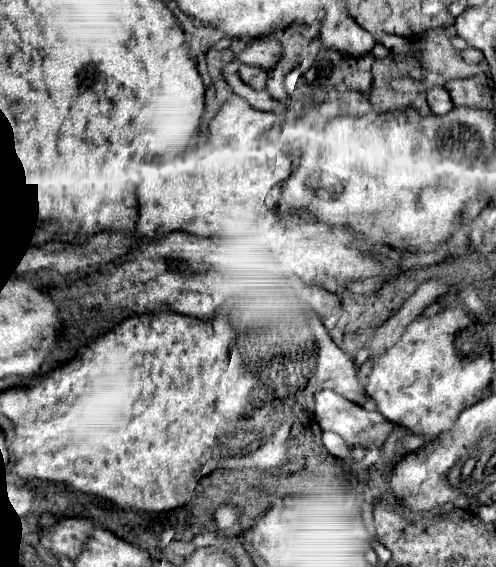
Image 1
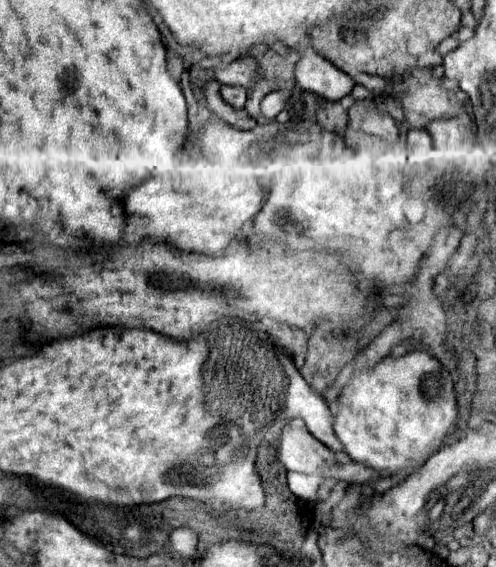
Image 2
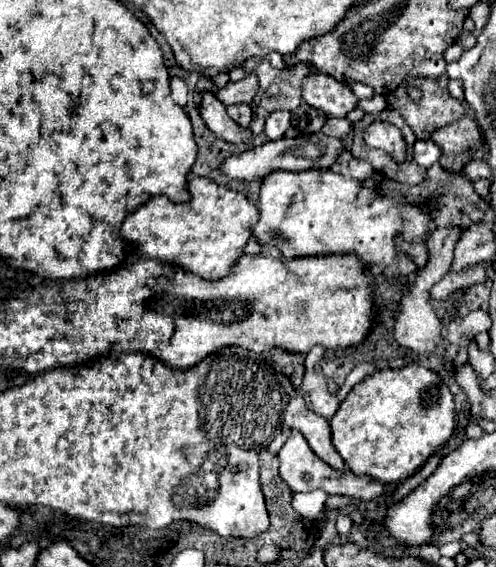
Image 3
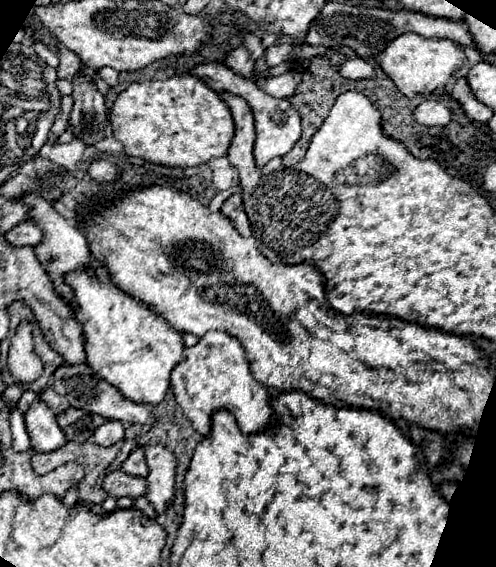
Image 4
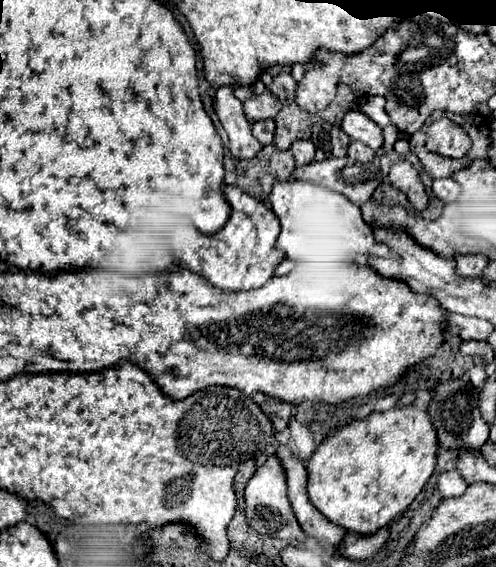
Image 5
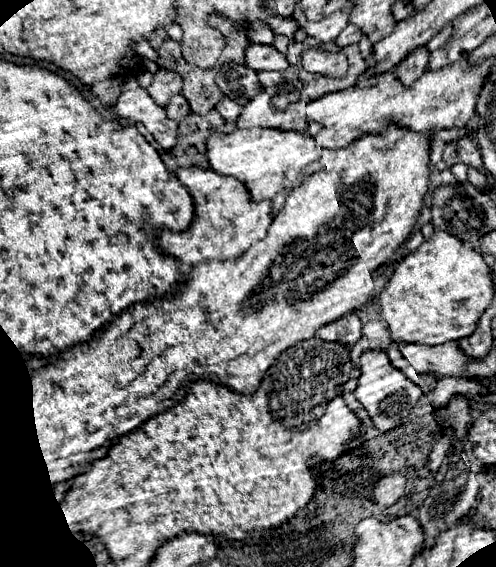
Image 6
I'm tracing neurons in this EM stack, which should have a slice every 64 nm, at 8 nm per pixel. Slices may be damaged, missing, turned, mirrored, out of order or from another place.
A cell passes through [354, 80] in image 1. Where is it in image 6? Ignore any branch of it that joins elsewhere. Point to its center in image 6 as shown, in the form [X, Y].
[268, 79]

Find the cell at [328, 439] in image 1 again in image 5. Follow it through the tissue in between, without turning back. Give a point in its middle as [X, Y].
[293, 558]

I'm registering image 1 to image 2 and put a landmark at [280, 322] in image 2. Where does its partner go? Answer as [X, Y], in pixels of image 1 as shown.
[310, 287]

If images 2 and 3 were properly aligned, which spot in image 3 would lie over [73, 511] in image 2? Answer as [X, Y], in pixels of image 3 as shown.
[78, 538]

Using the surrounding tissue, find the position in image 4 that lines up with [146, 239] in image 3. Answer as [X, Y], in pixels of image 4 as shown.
[270, 405]

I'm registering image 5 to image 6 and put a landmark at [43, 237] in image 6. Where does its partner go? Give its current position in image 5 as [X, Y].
[65, 166]

